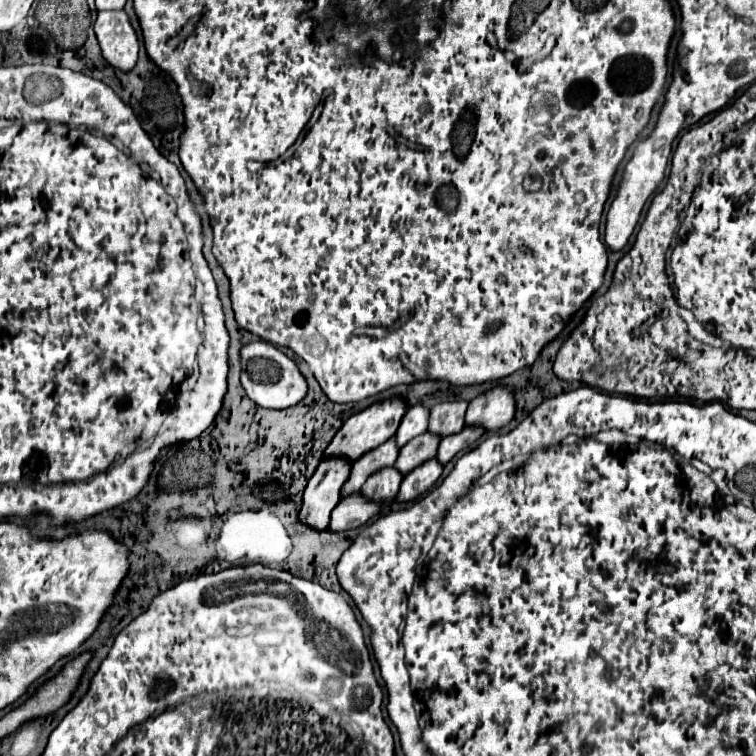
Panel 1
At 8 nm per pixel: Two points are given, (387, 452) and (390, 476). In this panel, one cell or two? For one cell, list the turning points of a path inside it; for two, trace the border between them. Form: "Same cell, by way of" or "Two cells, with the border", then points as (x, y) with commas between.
Two cells, with the border (361, 490), (362, 485), (364, 485), (366, 479), (372, 473), (375, 473), (376, 471), (379, 471), (380, 469), (383, 469), (387, 466), (395, 466)

